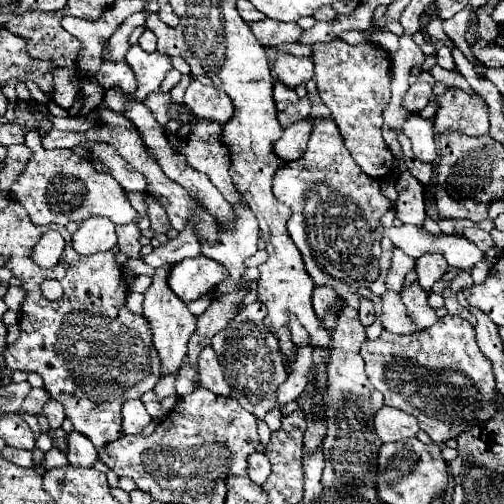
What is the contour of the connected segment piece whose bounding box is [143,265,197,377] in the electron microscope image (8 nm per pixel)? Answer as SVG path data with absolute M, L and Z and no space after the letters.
M167 265L155 269L153 283L145 291L145 303L143 303L143 315L149 321L149 327L153 333L153 345L159 353L159 359L161 359L161 377L177 375L179 369L183 367L185 355L187 355L187 341L195 331L195 319L197 319L195 315L189 313L185 303L169 289L169 285L167 285L169 269L171 267L167 267Z

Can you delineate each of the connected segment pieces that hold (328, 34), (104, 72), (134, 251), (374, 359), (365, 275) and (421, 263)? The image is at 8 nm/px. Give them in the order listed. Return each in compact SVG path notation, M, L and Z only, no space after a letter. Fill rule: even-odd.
M317 23L315 27L307 29L301 37L299 43L307 43L307 45L313 45L313 43L329 43L333 39L337 39L339 35L335 35L331 29L329 29L329 23Z
M103 61L101 69L97 73L97 81L103 85L103 89L119 87L129 95L133 95L135 87L137 87L135 75L133 75L133 71L127 63L107 63L107 61Z
M135 223L129 225L117 225L117 237L119 237L119 251L127 255L127 261L141 259L141 245L139 245L139 227Z
M445 315L437 319L435 325L423 331L413 331L409 335L393 335L383 331L377 339L365 339L361 345L361 357L367 367L371 385L383 393L385 405L401 409L417 417L419 427L435 441L445 443L447 439L459 437L469 431L469 427L479 427L497 415L497 383L493 375L493 363L481 353L475 341L475 329L457 315Z
M331 117L313 119L305 155L277 169L273 195L293 211L287 231L301 251L315 285L333 287L345 299L345 305L357 309L361 301L359 289L369 287L379 275L381 233L377 227L391 201L381 193L379 181L365 175L353 161Z
M433 253L421 255L421 259L417 259L417 269L415 269L417 281L425 291L429 291L431 285L435 281L439 281L447 269L449 269L449 265L441 255L433 255Z

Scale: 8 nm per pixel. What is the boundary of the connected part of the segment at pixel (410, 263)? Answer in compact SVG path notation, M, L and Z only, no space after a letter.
M393 249L393 259L391 259L391 269L387 277L387 289L399 293L403 289L403 279L409 271L415 269L415 259L405 255L403 251Z

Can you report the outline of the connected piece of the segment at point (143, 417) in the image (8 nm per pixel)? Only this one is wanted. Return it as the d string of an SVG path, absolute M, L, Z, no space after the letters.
M139 399L123 403L123 431L141 433L151 423L151 415L145 411L145 405Z

